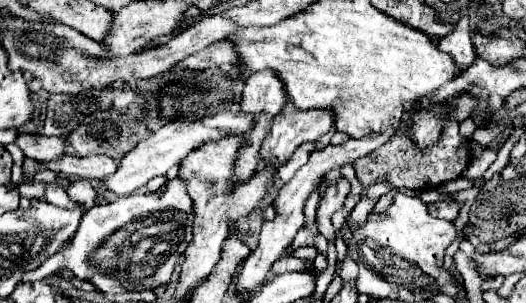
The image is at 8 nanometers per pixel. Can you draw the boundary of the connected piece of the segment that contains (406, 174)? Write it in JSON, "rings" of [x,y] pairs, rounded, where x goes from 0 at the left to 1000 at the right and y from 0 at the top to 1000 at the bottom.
{"rings":[[[850,406],[838,465],[819,485],[816,498],[797,498],[781,459],[770,452],[770,439],[747,446],[736,479],[724,479],[713,492],[713,505],[702,505],[698,518],[683,525],[671,538],[679,591],[690,611],[690,637],[713,611],[717,597],[736,597],[747,617],[770,617],[770,624],[789,624],[789,630],[808,630],[808,624],[827,624],[846,597],[869,591],[880,558],[892,538],[892,485],[888,465],[873,446],[873,413],[869,406]]]}

